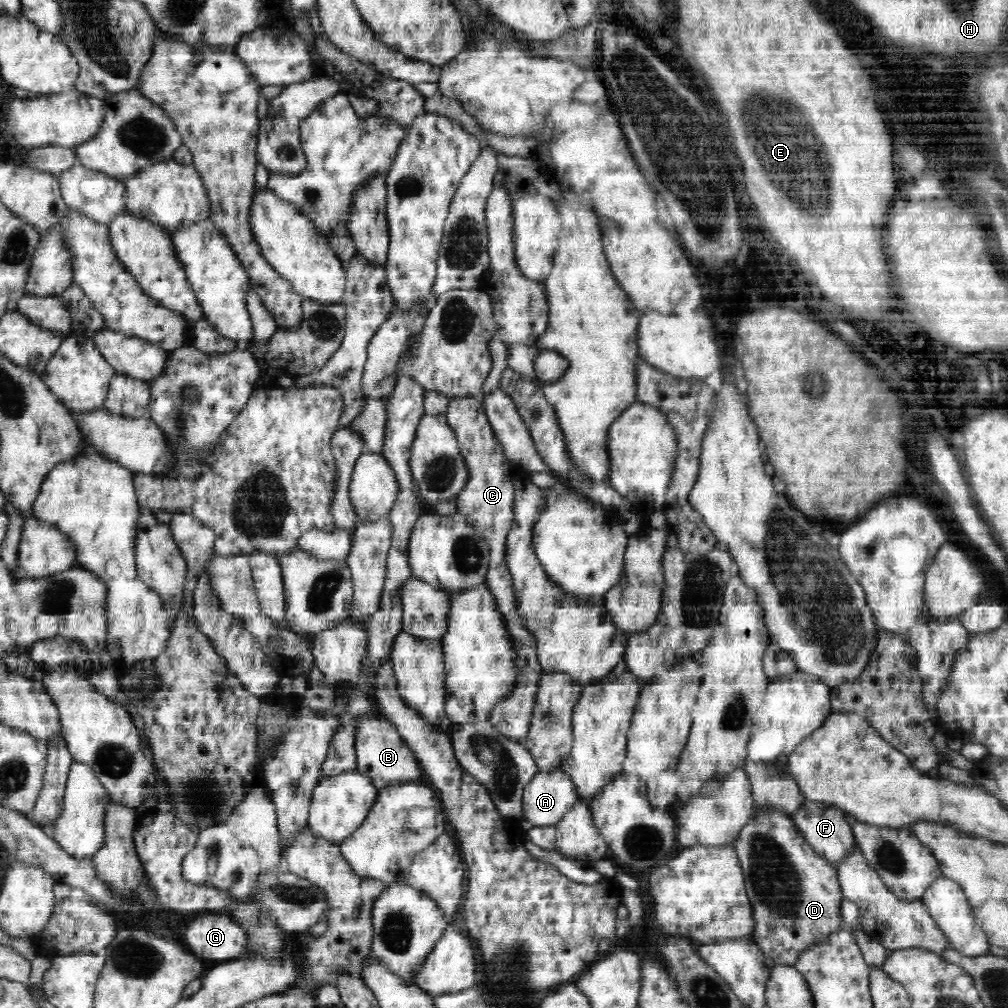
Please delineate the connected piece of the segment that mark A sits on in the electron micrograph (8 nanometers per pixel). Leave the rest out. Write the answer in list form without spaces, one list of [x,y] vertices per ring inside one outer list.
[[[561,768],[540,771],[523,790],[523,818],[534,827],[555,825],[578,797],[576,785]]]

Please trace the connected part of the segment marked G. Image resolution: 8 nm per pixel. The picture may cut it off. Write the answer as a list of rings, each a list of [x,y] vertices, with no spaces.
[[[205,914],[184,927],[184,946],[210,960],[235,960],[244,956],[249,934],[226,914]]]

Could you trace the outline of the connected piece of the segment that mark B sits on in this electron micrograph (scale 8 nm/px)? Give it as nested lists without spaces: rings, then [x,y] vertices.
[[[366,714],[356,724],[355,751],[357,752],[357,771],[372,779],[372,784],[380,790],[384,786],[396,785],[404,781],[418,781],[422,775],[419,762],[412,749],[404,742],[398,729],[388,719],[376,714]]]

